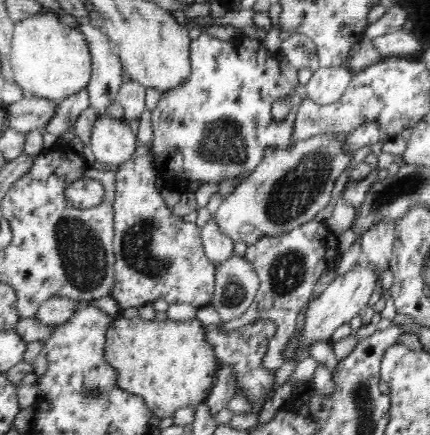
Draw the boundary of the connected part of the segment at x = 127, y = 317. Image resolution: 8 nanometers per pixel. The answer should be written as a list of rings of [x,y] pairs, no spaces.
[[[121,313],[109,324],[106,333],[105,359],[117,371],[117,387],[143,397],[147,403],[151,416],[167,418],[172,416],[179,408],[198,404],[205,400],[208,392],[215,382],[215,374],[219,366],[218,359],[207,343],[207,328],[197,317],[190,321],[148,320],[136,313]]]

